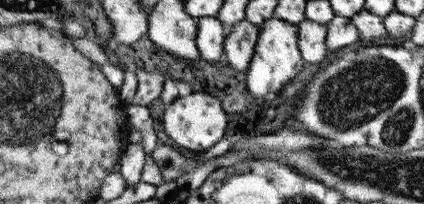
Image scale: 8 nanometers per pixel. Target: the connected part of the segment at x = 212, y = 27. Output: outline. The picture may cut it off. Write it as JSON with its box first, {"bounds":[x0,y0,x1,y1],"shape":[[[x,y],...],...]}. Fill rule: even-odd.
{"bounds":[195,16,224,64],"shape":[[[207,16],[197,19],[196,27],[195,46],[200,58],[209,64],[223,60],[224,27],[214,17]]]}

